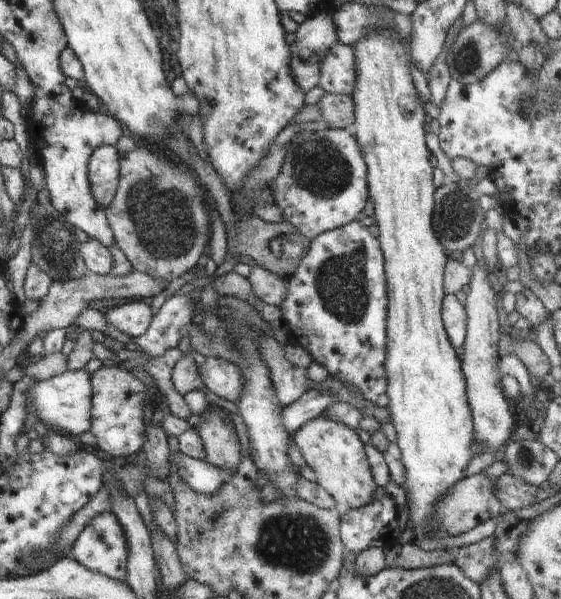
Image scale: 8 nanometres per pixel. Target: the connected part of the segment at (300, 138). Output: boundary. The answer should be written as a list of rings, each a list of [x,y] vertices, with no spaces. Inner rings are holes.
[[[322,127],[314,130],[305,128],[296,132],[284,154],[278,177],[271,181],[269,193],[282,213],[282,222],[293,225],[304,237],[312,241],[317,235],[338,229],[358,219],[369,199],[367,184],[367,165],[362,157],[355,137],[344,129]]]

